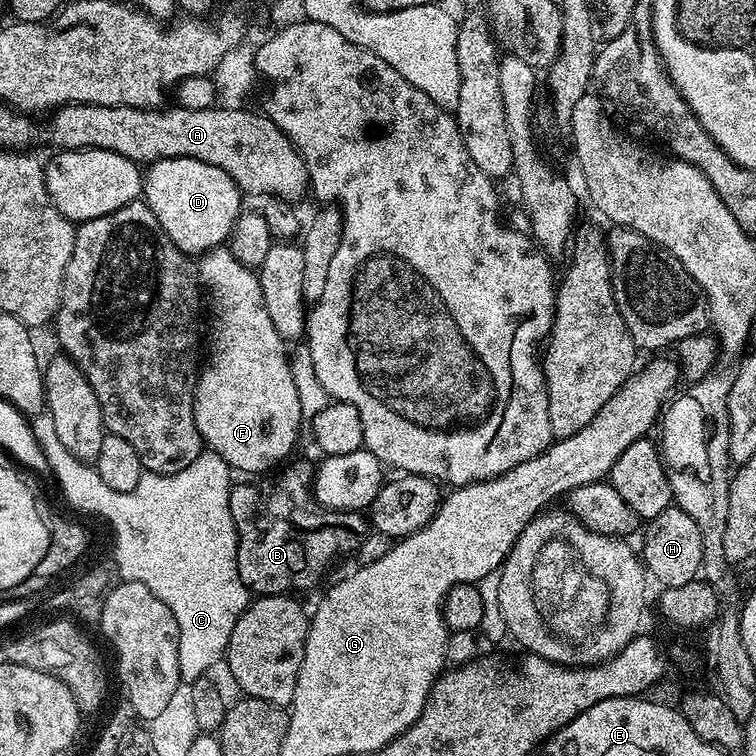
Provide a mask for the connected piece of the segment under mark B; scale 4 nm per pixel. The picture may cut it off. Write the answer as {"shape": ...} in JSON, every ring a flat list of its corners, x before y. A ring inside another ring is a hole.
{"shape":[[300,460,297,464,289,463,284,473,277,478,272,484,272,489,268,492,268,497,256,496,256,488,252,484,233,483,232,493,230,494,230,514,234,518,234,526,236,527,236,537,238,538,238,574,242,578,242,582,248,587,249,593,256,596,283,596,285,594,301,594,307,588,312,588,324,576,324,571,332,564,332,559,339,552,355,553,359,549,360,543,370,534,370,520,364,512,339,512,333,508,322,506,312,495,312,477,314,475,313,465,307,464,306,461]]}

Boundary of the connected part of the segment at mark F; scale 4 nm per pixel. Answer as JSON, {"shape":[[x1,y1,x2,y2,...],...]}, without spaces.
{"shape":[[221,246,211,248,210,251,203,253,198,260,198,280,202,285,203,291,212,295,212,341,206,344,206,363,199,369,198,379,196,382,196,393,194,394,194,422,198,426,198,434,201,441,211,451,220,455,228,467,240,472,264,472,267,468,275,466,279,460,287,461,288,455,292,452,292,447,296,444,296,439,300,436,300,423,302,417,300,407,298,406,298,390,294,387,294,374,290,374,290,352,286,347,286,342,274,330,274,322,270,322,270,314,266,314,266,302,262,298,262,286,260,277,253,269,248,268,238,258,234,258,231,247]]}

